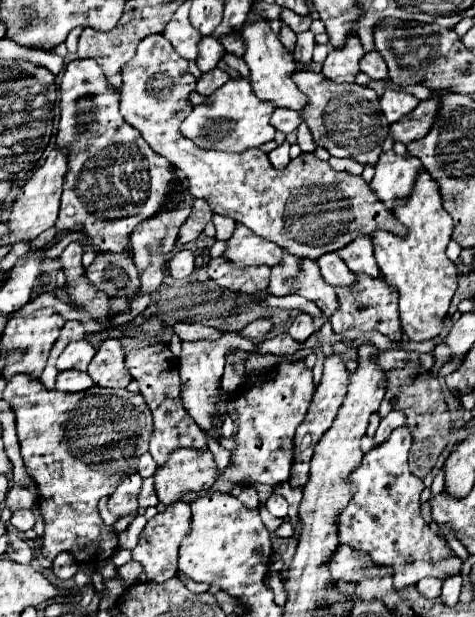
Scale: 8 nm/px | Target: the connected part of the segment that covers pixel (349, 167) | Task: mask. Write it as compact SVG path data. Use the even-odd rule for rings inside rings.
M330 157L328 163L330 163L336 171L346 171L346 173L350 173L350 175L362 175L362 171L364 171L364 167L362 167L360 163L356 163L356 161L352 161L352 159Z

